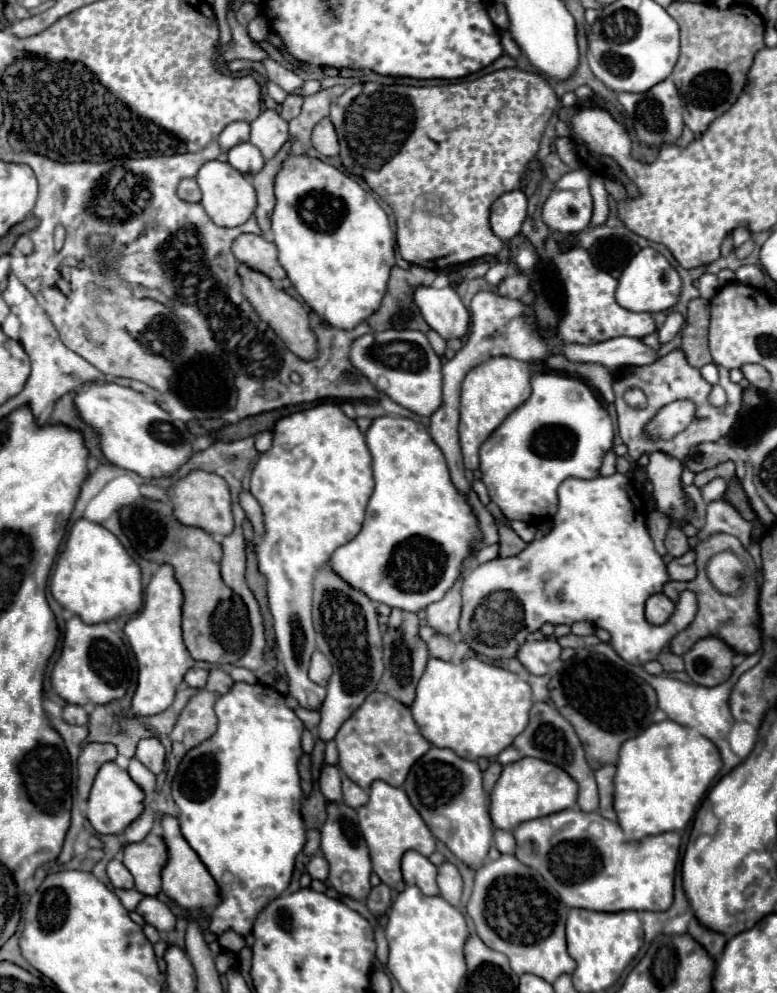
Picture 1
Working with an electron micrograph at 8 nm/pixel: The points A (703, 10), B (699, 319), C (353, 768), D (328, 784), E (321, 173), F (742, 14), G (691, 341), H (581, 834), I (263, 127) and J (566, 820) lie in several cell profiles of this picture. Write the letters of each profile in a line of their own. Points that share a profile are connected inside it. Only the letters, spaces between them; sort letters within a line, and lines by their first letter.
A F
B G
C
D
E
H J
I

